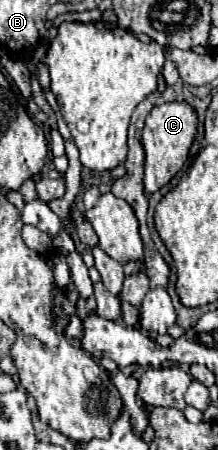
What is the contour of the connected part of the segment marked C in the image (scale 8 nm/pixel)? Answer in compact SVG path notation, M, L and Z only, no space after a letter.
M164 102L152 108L152 112L146 116L146 126L142 132L142 146L146 152L146 172L144 172L144 190L146 194L152 194L160 190L164 184L172 180L172 176L184 166L190 146L194 142L198 128L198 114L192 104L188 102Z

